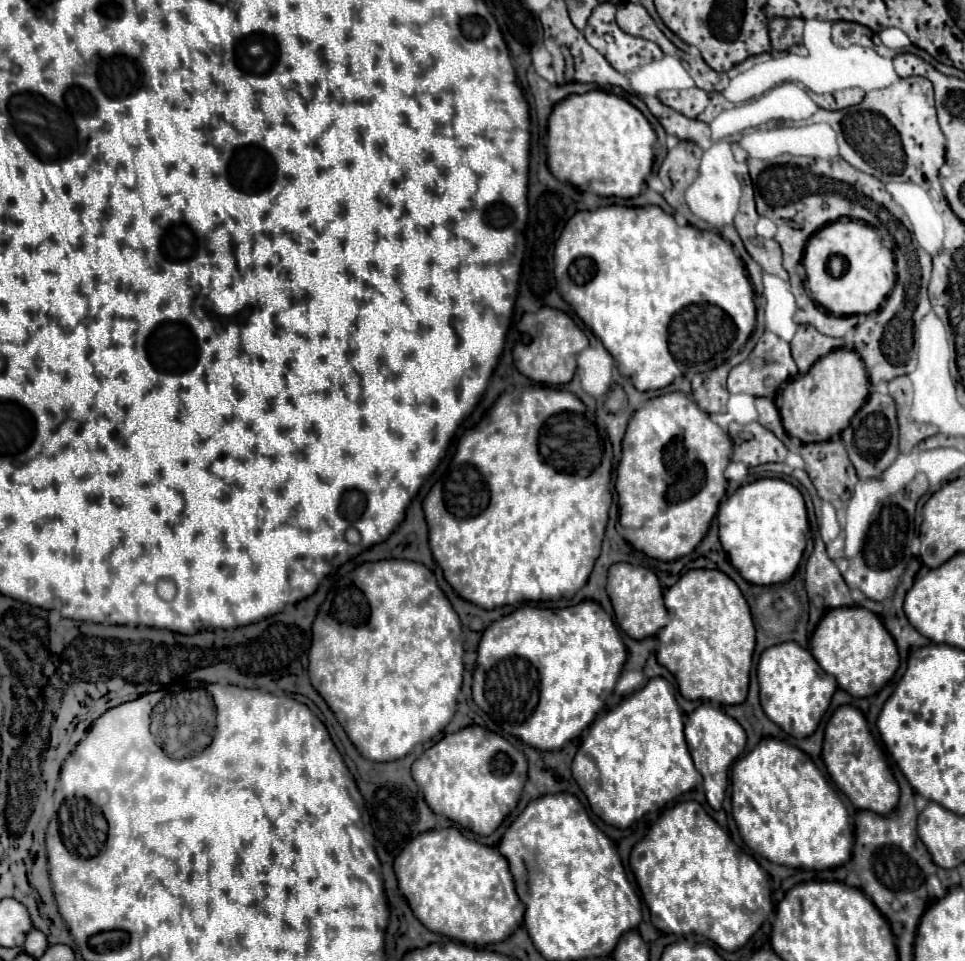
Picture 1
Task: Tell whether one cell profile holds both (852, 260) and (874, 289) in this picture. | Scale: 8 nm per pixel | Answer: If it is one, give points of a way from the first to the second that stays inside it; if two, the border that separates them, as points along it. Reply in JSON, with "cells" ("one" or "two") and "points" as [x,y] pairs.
{"cells":"one","points":[[863,274]]}

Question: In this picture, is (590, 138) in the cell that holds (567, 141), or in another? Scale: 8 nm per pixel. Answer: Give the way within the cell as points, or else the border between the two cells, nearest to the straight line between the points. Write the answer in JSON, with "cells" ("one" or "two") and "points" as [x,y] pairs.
{"cells":"one","points":[[578,145]]}

